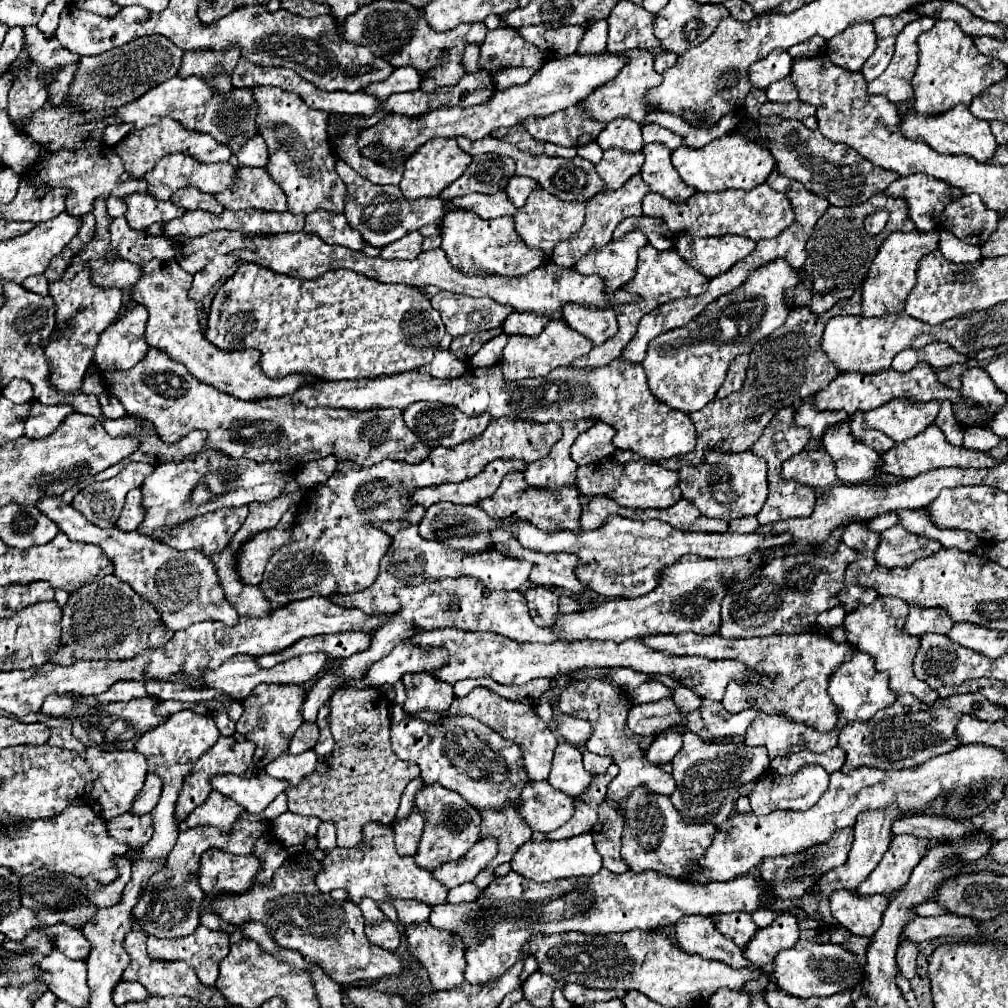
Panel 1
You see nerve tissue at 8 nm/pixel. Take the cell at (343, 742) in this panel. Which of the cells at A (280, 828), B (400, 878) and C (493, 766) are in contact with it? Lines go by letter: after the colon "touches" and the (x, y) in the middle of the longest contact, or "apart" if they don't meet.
A: touches (305, 815)
B: touches (362, 834)
C: touches (399, 757)

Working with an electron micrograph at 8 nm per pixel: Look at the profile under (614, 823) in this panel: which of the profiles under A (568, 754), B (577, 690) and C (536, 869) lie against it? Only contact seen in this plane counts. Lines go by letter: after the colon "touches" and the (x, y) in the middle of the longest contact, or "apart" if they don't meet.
A: apart
B: touches (613, 808)
C: touches (596, 849)

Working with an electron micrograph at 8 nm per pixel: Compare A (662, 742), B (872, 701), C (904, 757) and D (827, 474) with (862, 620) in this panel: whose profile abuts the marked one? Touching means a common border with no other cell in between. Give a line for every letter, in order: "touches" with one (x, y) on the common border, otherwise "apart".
A: apart
B: touches (879, 671)
C: touches (919, 700)
D: apart

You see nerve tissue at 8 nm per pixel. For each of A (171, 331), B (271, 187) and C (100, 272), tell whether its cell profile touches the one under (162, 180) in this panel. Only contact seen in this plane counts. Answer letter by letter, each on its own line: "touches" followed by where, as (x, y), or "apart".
A: apart
B: touches (231, 184)
C: apart

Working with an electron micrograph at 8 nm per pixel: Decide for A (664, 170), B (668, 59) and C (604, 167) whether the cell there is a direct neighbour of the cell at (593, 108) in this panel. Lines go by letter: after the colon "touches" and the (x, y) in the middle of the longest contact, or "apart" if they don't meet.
A: apart
B: touches (654, 67)
C: apart

